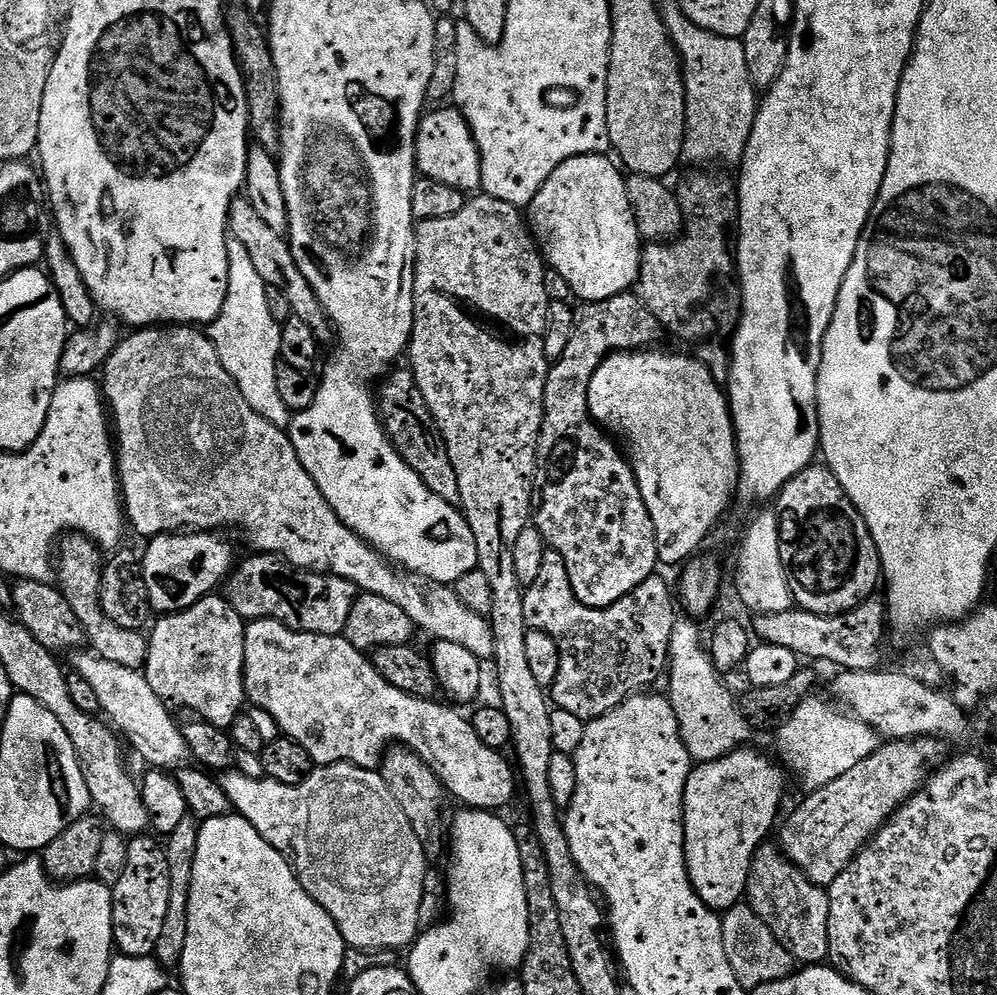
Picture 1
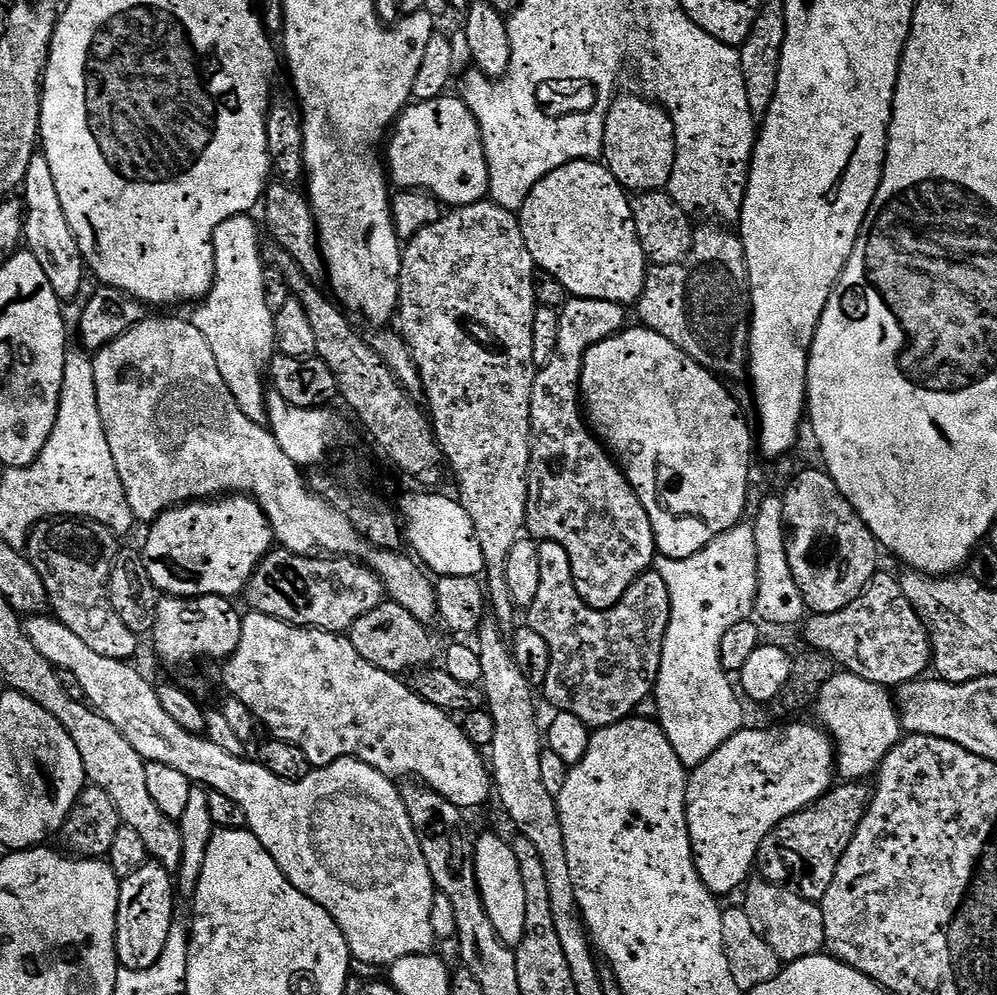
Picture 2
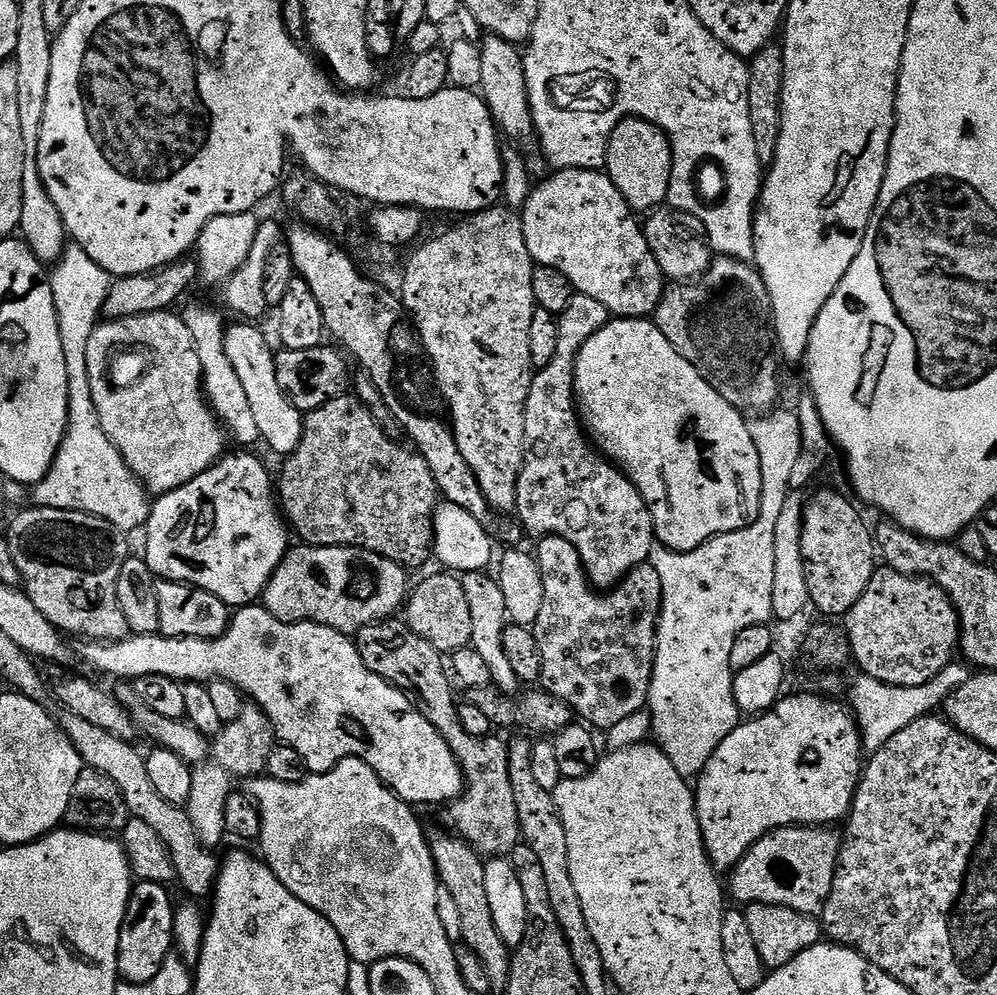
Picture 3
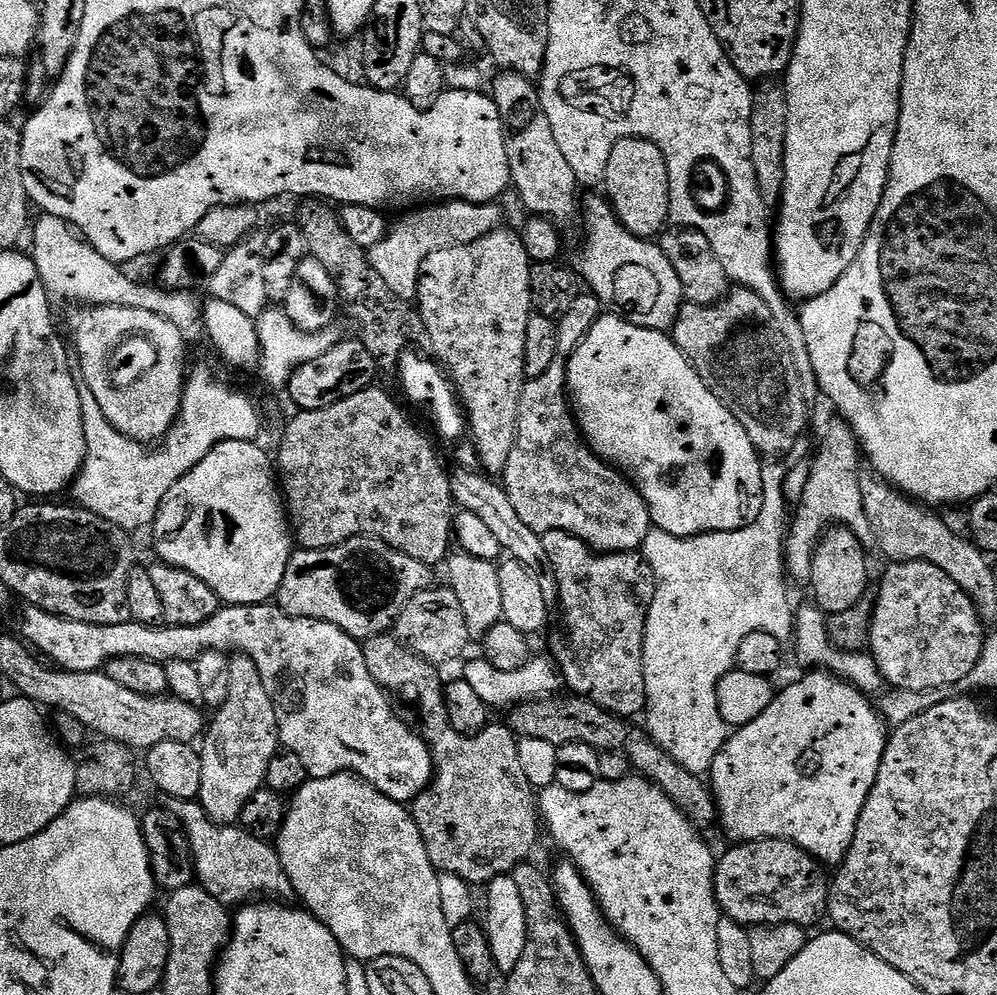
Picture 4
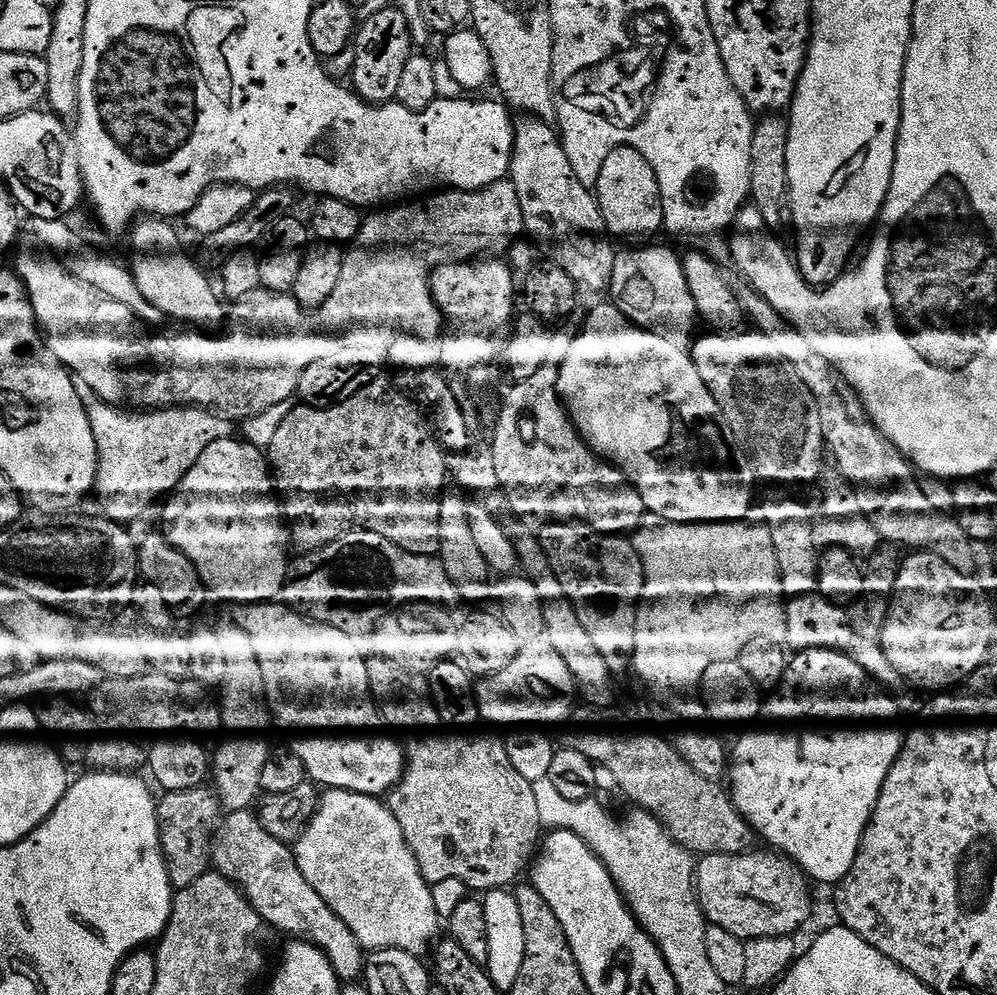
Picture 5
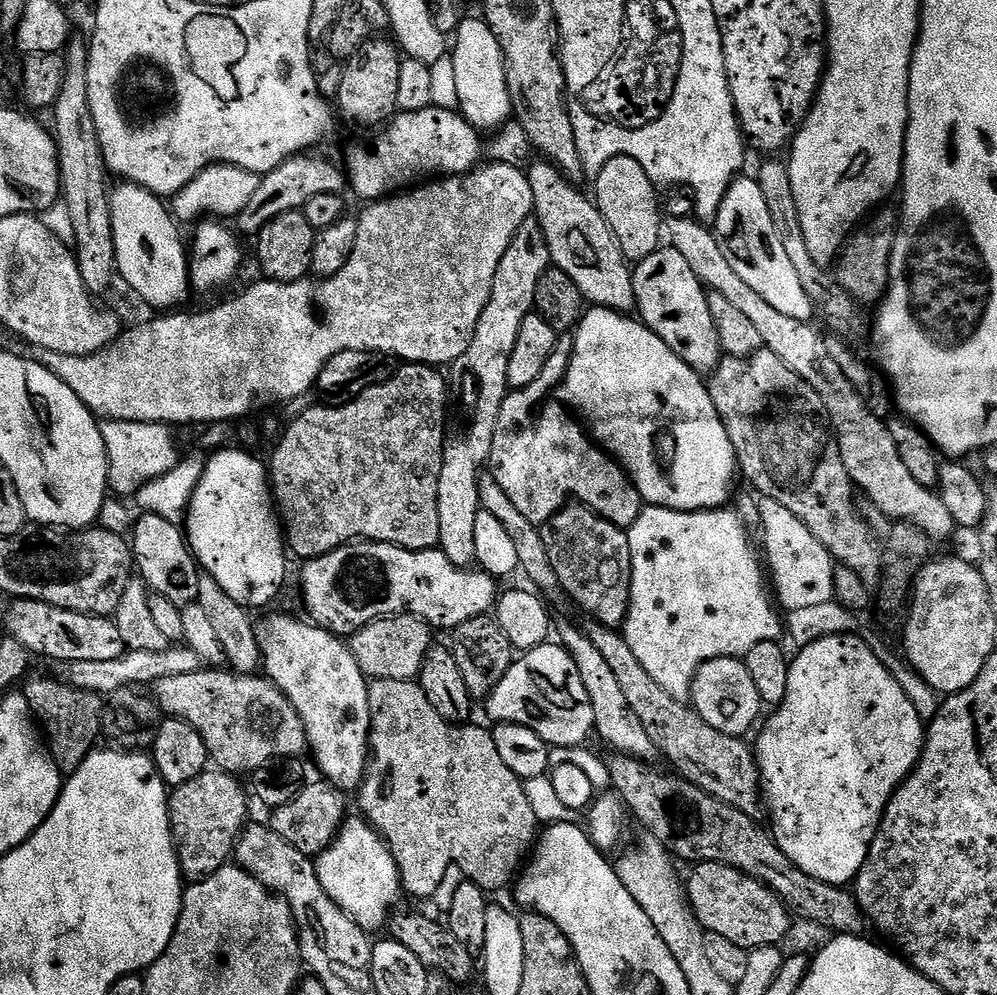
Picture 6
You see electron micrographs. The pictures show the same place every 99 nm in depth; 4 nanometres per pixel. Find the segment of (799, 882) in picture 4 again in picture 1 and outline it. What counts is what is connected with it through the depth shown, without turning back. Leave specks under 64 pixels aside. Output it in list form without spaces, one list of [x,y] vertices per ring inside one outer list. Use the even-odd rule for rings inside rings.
[[[934,736],[881,743],[870,758],[862,758],[862,762],[842,774],[842,778],[834,778],[834,782],[803,797],[805,800],[789,814],[788,821],[779,825],[780,851],[811,884],[826,890],[873,836],[891,821],[892,815],[949,759],[947,747],[943,739]]]

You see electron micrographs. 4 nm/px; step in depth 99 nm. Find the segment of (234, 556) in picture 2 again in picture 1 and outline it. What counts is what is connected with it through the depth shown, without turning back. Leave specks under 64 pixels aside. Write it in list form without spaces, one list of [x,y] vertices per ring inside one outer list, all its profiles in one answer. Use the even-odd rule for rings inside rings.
[[[189,531],[187,534],[169,534],[167,536],[154,536],[147,541],[148,549],[142,552],[144,577],[146,578],[146,594],[152,604],[152,612],[156,614],[171,614],[184,612],[200,600],[217,591],[216,588],[227,581],[233,567],[232,548],[223,540],[223,535],[216,532]]]

